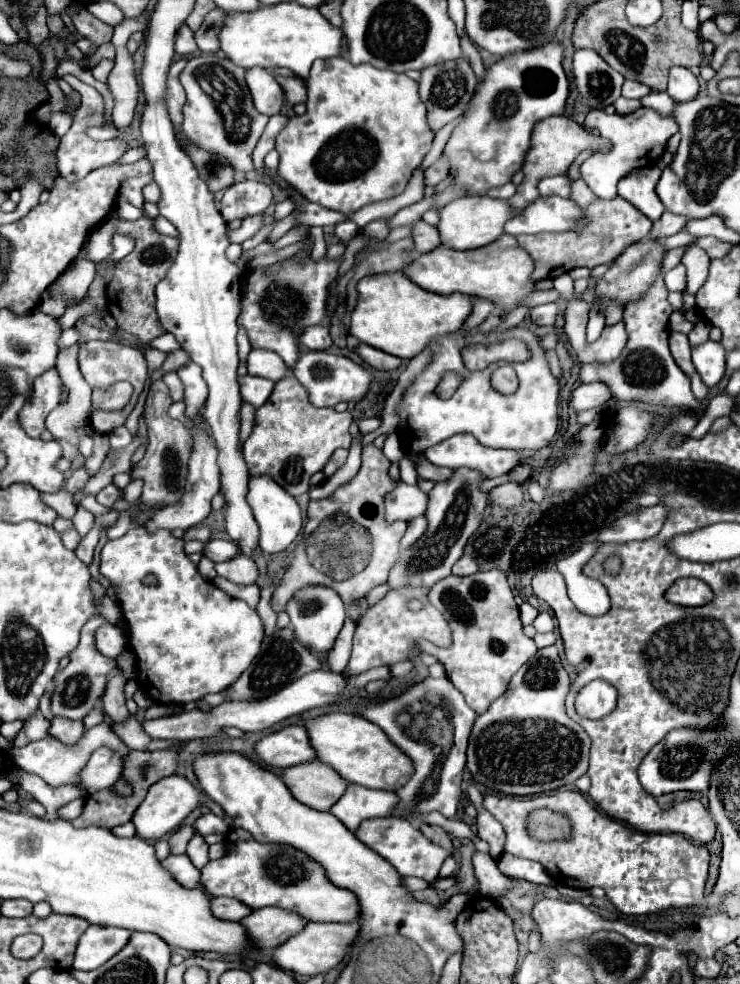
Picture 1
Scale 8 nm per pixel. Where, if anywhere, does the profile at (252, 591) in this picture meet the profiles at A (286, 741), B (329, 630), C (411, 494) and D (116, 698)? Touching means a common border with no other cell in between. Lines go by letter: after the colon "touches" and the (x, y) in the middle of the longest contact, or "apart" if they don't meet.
A: apart
B: apart
C: apart
D: apart

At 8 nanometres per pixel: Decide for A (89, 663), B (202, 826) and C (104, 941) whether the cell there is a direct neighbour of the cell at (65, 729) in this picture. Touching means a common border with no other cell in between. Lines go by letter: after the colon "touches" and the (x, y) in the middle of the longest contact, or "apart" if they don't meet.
A: touches (69, 717)
B: apart
C: apart

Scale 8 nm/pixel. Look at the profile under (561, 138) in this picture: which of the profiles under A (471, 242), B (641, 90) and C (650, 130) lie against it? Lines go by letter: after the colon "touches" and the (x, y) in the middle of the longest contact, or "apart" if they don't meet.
A: touches (512, 205)
B: apart
C: touches (602, 137)

